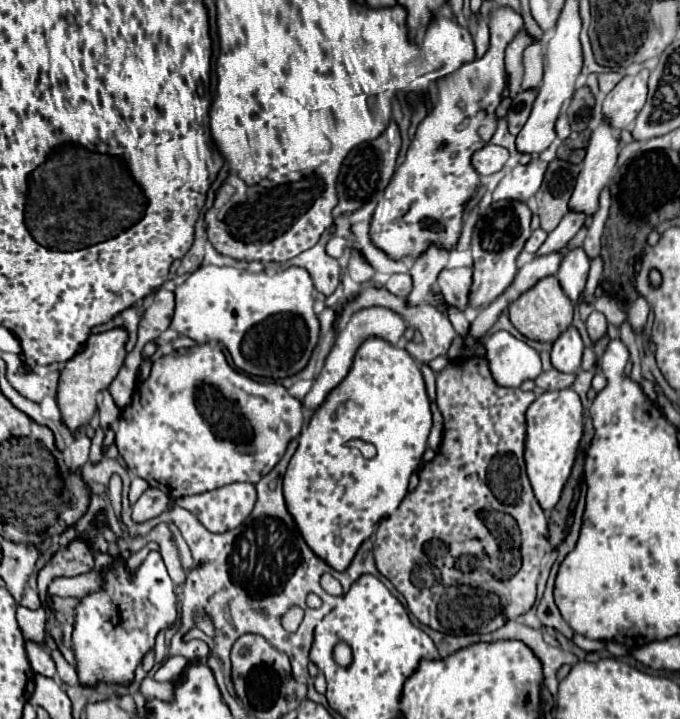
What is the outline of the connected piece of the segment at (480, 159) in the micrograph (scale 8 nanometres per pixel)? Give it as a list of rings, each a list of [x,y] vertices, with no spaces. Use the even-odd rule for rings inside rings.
[[[488,144],[484,146],[482,150],[478,150],[472,158],[474,162],[474,168],[480,176],[490,176],[490,174],[496,174],[504,168],[506,160],[508,160],[508,150],[502,148],[502,146],[494,146],[494,144]]]

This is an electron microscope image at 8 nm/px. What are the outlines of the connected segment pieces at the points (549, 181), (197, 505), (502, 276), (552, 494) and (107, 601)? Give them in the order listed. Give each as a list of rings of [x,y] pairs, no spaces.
[[[564,160],[550,162],[542,188],[536,194],[542,230],[552,232],[560,224],[564,214],[568,212],[568,200],[574,192],[576,178],[578,178],[576,166],[572,166]]]
[[[236,482],[196,496],[178,498],[176,504],[190,510],[210,532],[226,532],[240,526],[256,502],[252,484]]]
[[[520,200],[492,202],[484,210],[482,220],[476,224],[476,230],[472,234],[472,246],[470,246],[474,256],[474,282],[470,290],[472,306],[478,306],[478,308],[488,306],[512,284],[518,270],[516,258],[532,234],[530,220],[532,220],[532,210],[528,208],[526,202],[520,202]]]
[[[570,388],[544,392],[530,404],[526,412],[526,426],[526,472],[540,506],[544,510],[552,510],[570,476],[584,434],[582,402],[578,394]]]
[[[150,552],[138,570],[128,570],[124,562],[114,560],[102,570],[102,586],[76,604],[72,652],[80,686],[94,688],[100,682],[128,686],[142,658],[154,650],[158,632],[168,630],[178,620],[178,596],[168,576],[160,552]]]

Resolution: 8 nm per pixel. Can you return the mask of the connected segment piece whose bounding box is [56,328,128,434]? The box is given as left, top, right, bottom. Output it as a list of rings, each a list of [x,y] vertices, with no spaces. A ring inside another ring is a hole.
[[[118,328],[110,330],[110,332],[104,332],[104,334],[92,334],[90,342],[86,342],[86,350],[82,354],[76,354],[74,358],[70,358],[70,362],[66,362],[66,366],[62,368],[56,400],[58,400],[60,414],[62,414],[62,422],[72,434],[80,426],[88,424],[90,418],[96,414],[98,392],[102,392],[110,386],[110,382],[116,378],[118,370],[124,364],[124,358],[126,358],[124,344],[126,344],[126,340],[128,340],[126,330],[118,330]]]

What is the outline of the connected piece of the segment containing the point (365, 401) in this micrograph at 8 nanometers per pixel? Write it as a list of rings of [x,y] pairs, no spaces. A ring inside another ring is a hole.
[[[368,338],[356,352],[348,376],[328,394],[324,404],[312,414],[308,428],[300,434],[300,450],[292,456],[286,470],[284,498],[288,512],[306,538],[306,544],[334,570],[346,570],[360,544],[372,536],[378,522],[390,516],[408,494],[408,480],[418,468],[432,428],[430,400],[418,364],[410,354],[382,338]],[[362,440],[376,446],[374,458],[352,456],[346,442]]]

